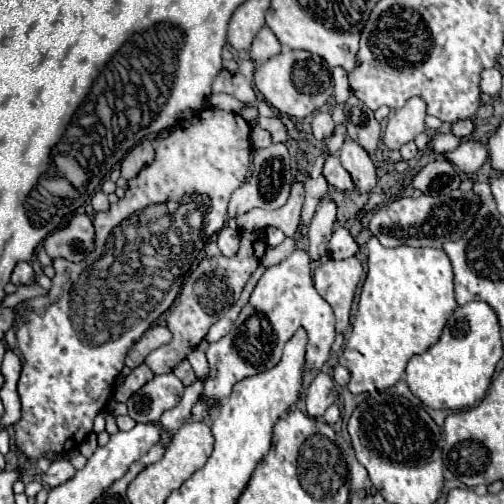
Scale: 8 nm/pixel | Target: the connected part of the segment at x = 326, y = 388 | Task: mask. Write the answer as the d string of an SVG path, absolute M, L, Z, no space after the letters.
M318 373L306 391L306 409L310 417L322 417L324 411L336 401L334 381L326 373Z

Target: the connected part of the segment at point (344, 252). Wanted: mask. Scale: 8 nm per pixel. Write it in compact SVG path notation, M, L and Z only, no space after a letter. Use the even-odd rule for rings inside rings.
M338 227L332 233L332 239L328 243L328 253L332 259L348 259L352 255L356 255L358 245L354 241L354 237L350 235L350 231L346 227Z

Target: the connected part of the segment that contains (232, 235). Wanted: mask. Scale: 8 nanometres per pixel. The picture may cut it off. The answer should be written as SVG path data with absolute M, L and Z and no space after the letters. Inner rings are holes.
M224 227L220 233L218 233L218 247L220 247L220 253L226 255L226 257L232 257L236 255L238 247L240 247L240 233L232 227Z

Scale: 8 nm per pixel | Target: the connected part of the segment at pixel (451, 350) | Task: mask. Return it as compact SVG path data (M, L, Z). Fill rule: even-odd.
M472 301L454 311L438 343L408 361L406 383L426 407L466 409L484 397L500 357L502 341L496 313L484 301Z

